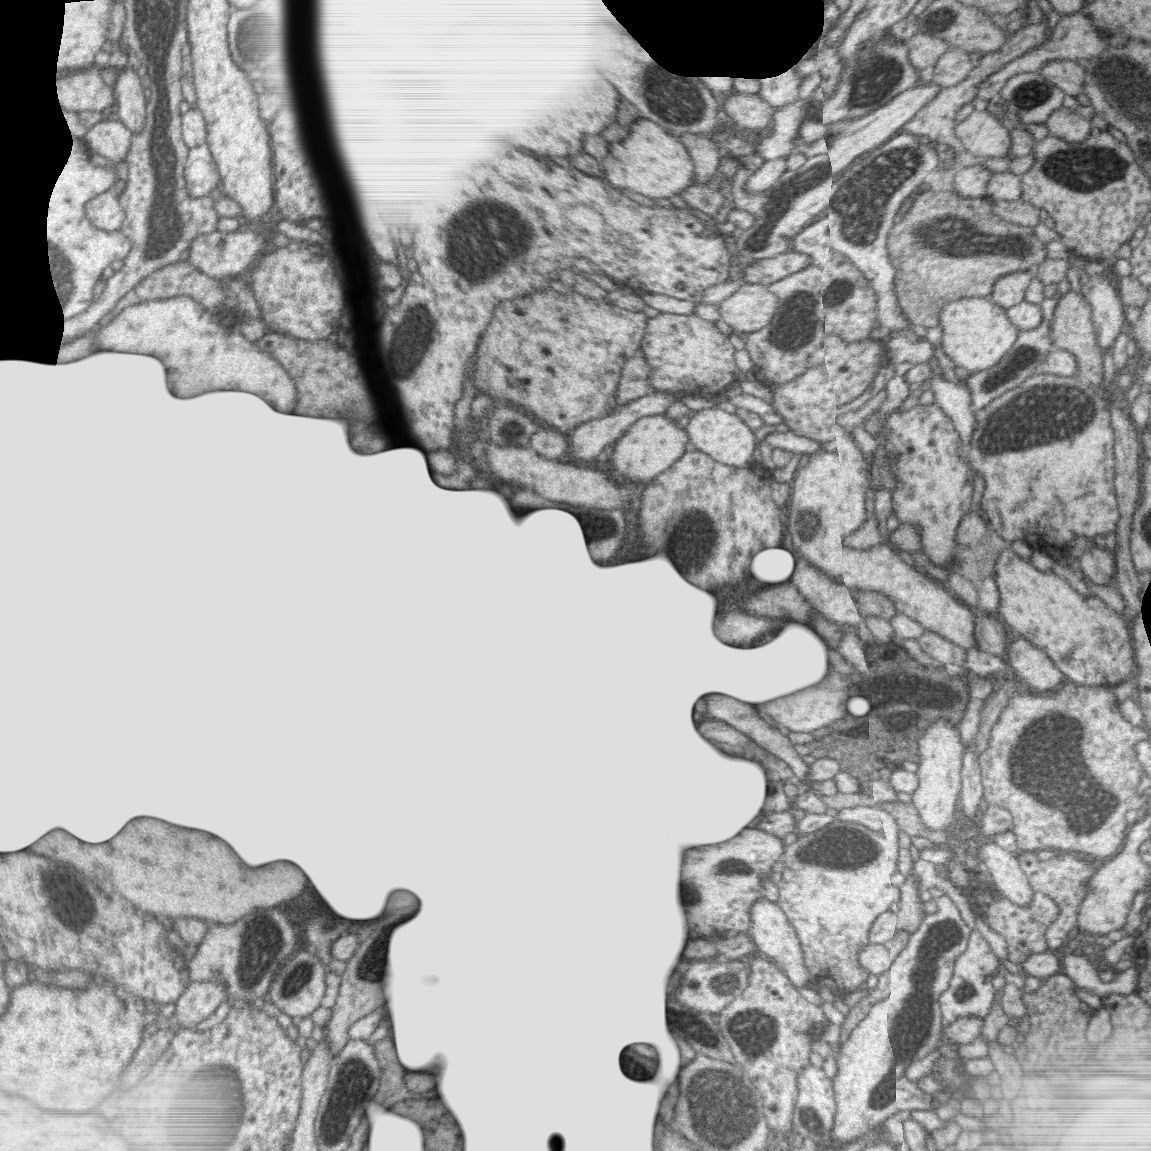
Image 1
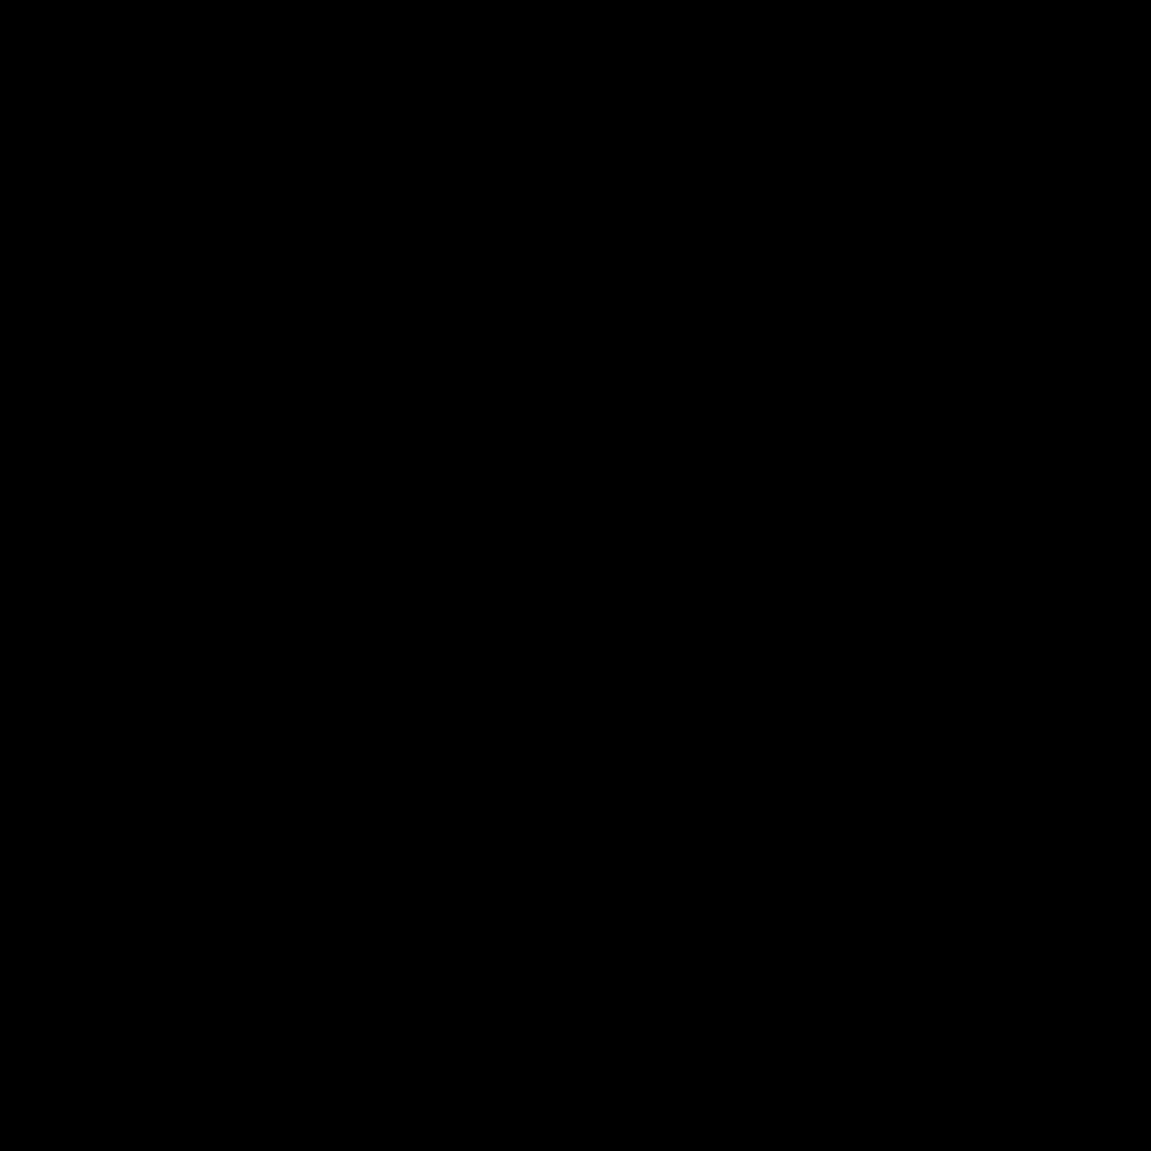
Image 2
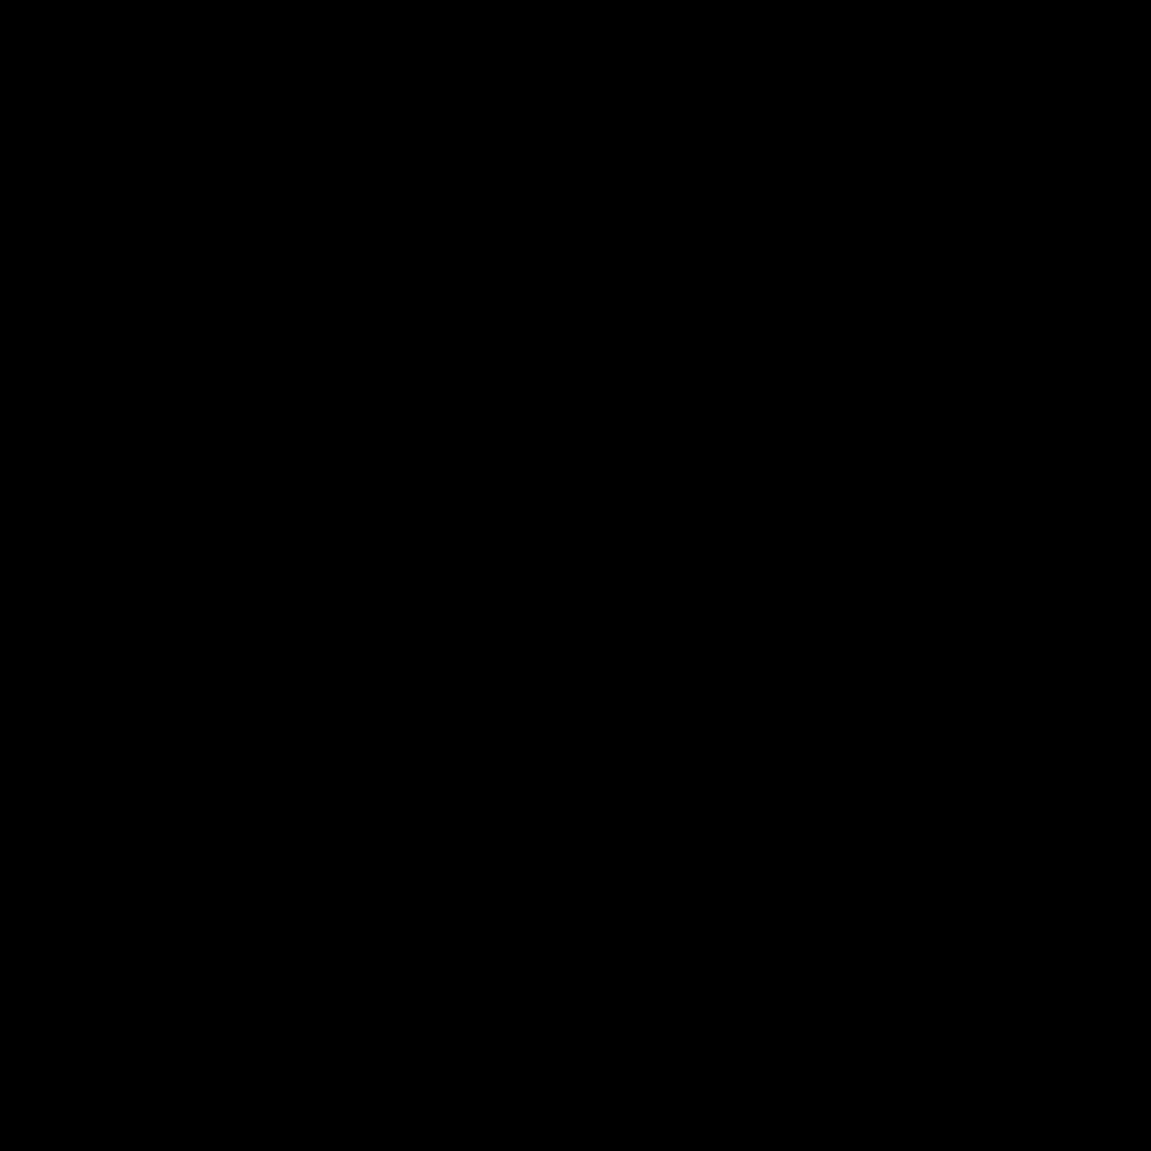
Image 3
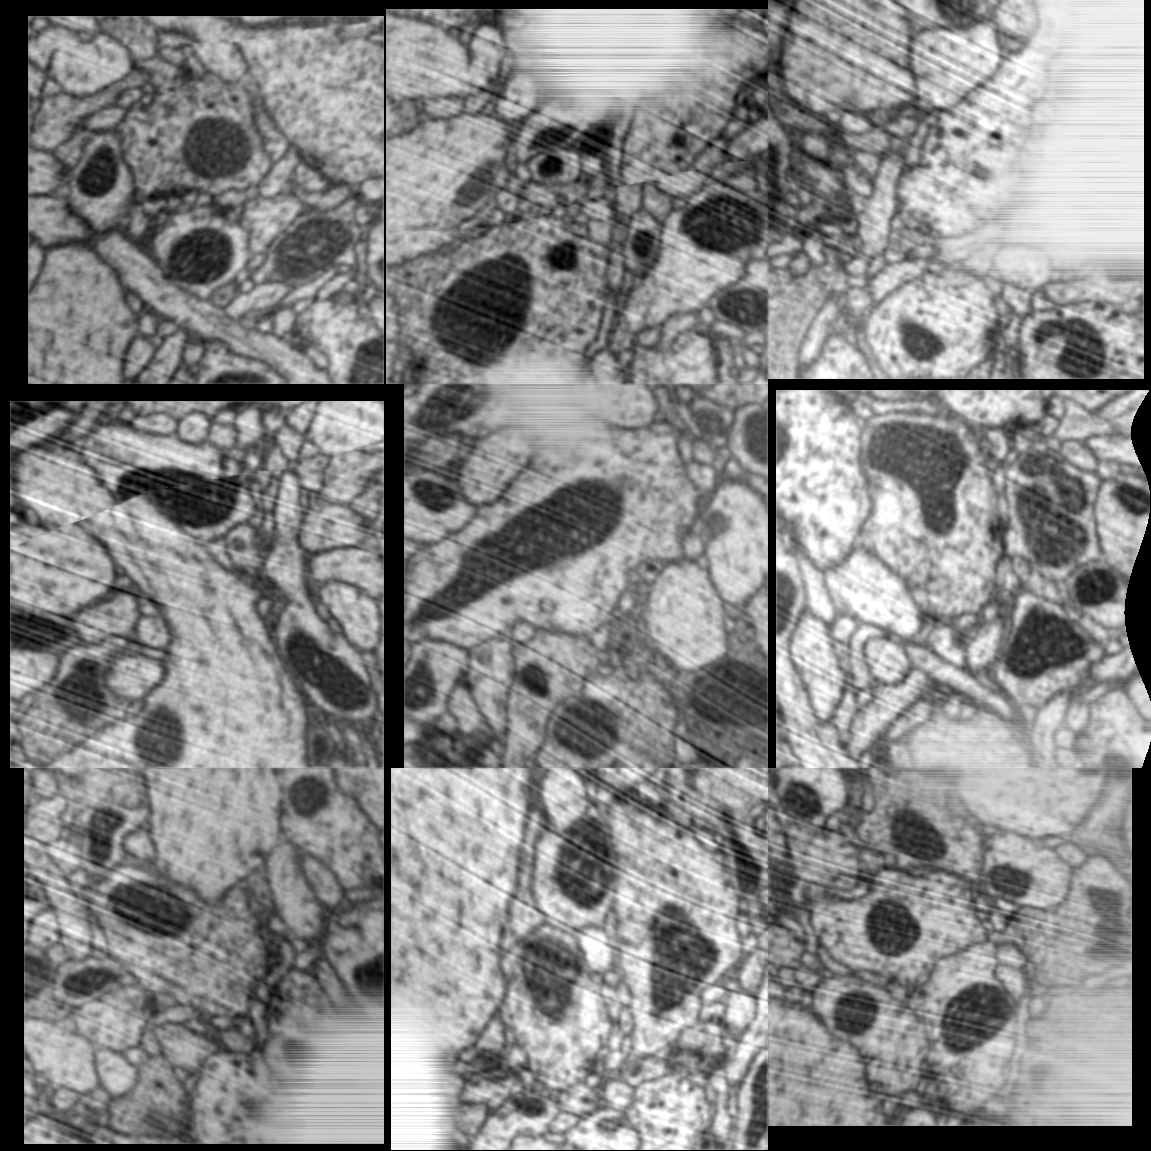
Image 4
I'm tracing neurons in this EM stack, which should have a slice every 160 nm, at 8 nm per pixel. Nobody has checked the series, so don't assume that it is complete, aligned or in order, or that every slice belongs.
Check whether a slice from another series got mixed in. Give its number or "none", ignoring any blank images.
none

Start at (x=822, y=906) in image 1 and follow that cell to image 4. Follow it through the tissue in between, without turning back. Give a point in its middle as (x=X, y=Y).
(x=86, y=59)

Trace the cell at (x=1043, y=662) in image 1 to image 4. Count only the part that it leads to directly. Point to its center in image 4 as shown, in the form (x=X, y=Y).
(x=887, y=662)

